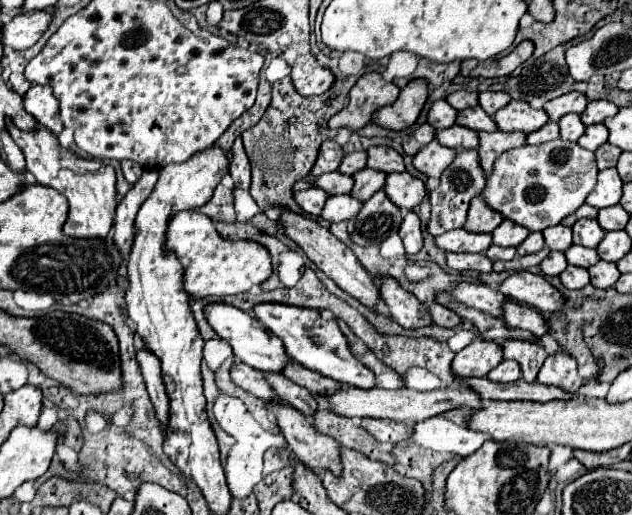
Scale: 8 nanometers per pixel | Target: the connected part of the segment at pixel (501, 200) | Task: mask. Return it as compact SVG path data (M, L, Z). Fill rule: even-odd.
M555 139L543 145L521 145L497 157L479 197L505 219L529 231L543 231L559 225L585 203L585 197L597 183L597 173L595 155L577 143Z

